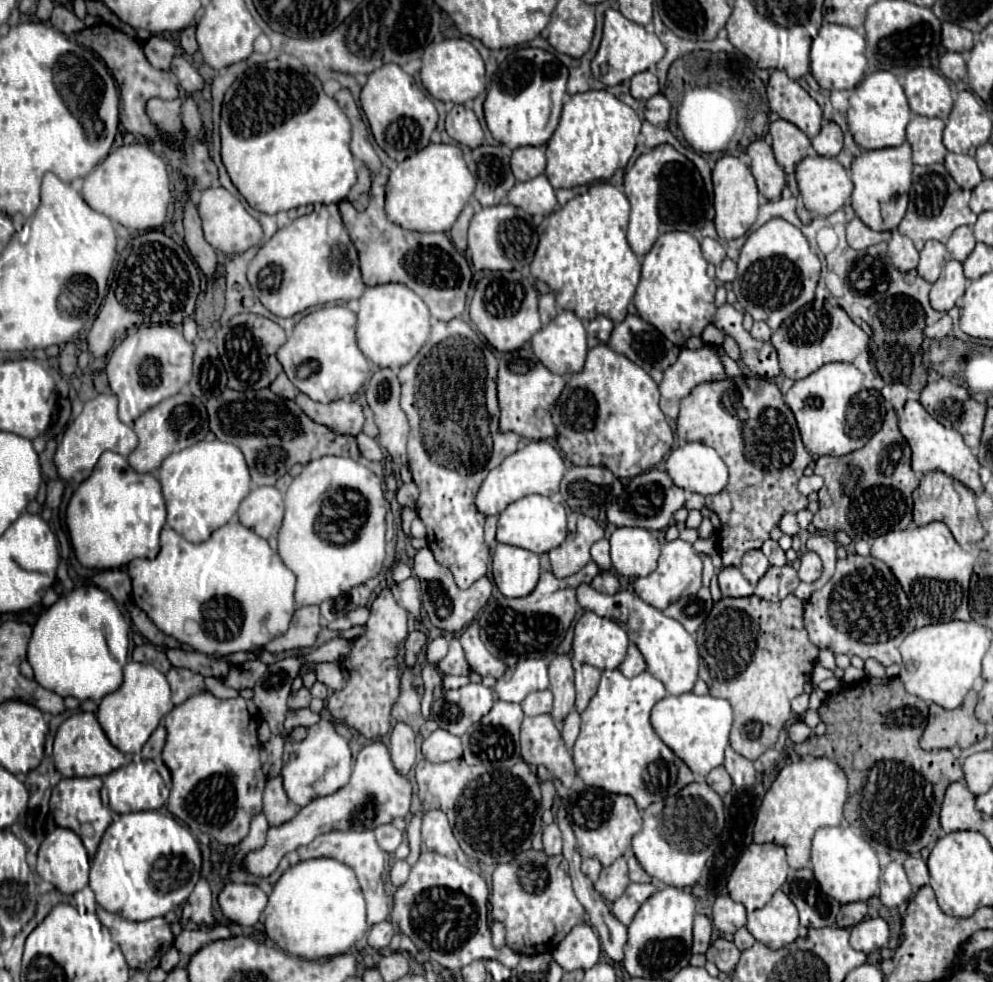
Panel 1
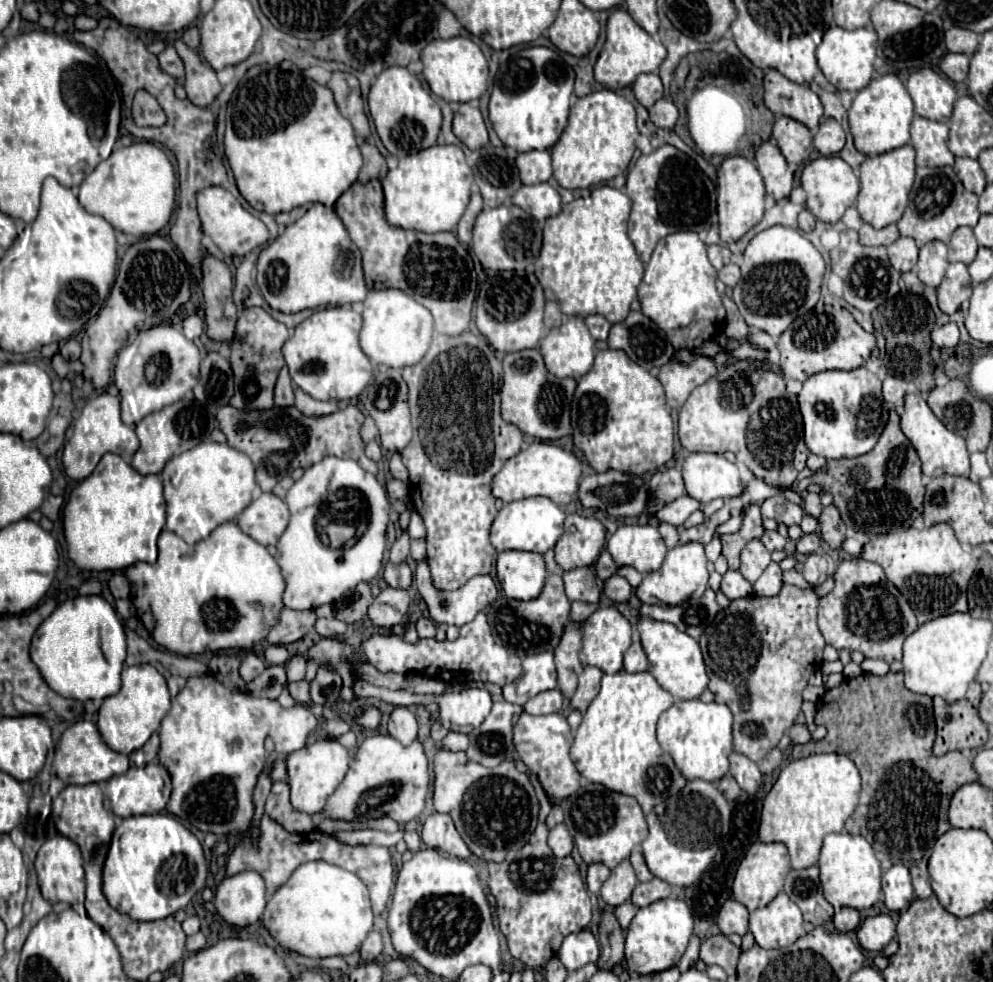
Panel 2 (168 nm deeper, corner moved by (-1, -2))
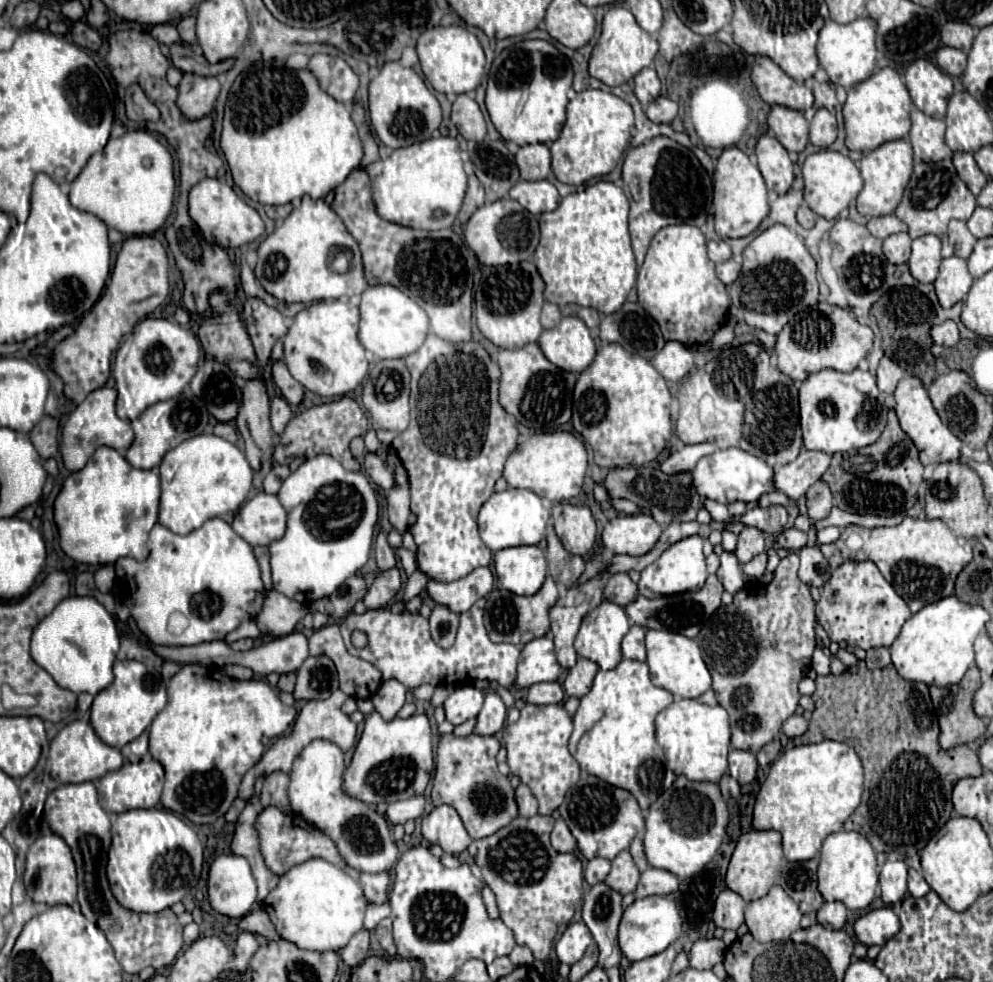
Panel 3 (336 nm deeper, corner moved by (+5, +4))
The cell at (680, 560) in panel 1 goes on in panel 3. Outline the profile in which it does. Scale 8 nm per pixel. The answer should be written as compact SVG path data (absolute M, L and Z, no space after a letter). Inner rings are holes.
M700 535L686 537L672 547L668 547L658 561L648 565L642 571L642 577L638 581L638 591L644 597L656 597L656 595L674 595L674 593L684 593L690 589L700 589L708 577L706 573L706 557L702 553L702 543L704 539Z

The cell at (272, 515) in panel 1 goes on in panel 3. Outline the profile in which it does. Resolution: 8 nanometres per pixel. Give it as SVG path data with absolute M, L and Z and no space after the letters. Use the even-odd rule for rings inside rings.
M254 495L234 517L232 529L252 547L270 545L286 533L286 509L276 495Z

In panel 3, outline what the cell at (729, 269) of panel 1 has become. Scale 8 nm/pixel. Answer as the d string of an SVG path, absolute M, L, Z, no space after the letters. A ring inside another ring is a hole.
M734 259L724 261L724 263L716 265L716 273L718 273L718 279L720 279L724 285L732 285L732 283L738 279L740 263L736 263Z

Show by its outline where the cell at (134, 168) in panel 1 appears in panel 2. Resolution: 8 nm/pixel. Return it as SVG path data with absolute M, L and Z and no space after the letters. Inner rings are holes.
M138 141L112 151L112 155L82 181L78 199L88 213L108 219L114 229L142 237L158 233L170 221L176 197L174 183L174 167L166 153L154 143Z

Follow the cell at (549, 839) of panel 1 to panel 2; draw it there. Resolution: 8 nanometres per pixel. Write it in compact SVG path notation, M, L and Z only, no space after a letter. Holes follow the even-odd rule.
M556 825L548 835L548 845L556 857L566 857L572 851L572 837L564 825Z

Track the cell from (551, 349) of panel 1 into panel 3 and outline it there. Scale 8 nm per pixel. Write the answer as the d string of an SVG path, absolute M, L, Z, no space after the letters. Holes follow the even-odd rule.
M562 317L554 329L542 331L538 345L548 361L554 361L554 365L570 373L584 371L596 355L594 339L578 317Z

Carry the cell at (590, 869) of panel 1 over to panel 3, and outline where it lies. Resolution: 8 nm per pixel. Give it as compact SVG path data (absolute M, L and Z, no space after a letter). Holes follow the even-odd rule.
M596 857L596 859L588 861L588 865L584 869L584 879L588 881L588 885L596 885L596 883L604 881L608 873L610 873L610 861Z

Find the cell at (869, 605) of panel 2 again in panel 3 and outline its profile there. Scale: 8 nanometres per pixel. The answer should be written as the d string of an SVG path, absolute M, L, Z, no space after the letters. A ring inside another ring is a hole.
M846 561L838 569L834 569L830 585L822 587L820 601L816 603L816 619L826 629L830 641L862 649L882 645L890 647L910 615L912 613L904 599L882 577L872 561Z

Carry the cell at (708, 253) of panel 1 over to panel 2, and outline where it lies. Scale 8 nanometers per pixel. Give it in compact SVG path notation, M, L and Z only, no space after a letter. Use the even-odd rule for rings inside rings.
M708 245L708 259L716 269L720 269L732 261L732 253L726 245Z

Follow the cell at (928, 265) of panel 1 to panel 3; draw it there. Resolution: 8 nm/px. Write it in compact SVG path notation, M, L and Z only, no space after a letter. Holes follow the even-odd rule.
M922 235L912 241L910 255L910 273L920 283L932 283L938 275L942 255L940 255L940 239L936 235Z

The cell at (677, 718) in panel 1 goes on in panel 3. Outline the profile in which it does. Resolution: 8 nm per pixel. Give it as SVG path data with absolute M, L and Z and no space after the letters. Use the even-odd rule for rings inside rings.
M674 699L674 703L656 717L656 741L664 749L668 767L688 781L716 783L728 769L726 755L730 749L730 725L728 713L720 705L710 707L696 699Z

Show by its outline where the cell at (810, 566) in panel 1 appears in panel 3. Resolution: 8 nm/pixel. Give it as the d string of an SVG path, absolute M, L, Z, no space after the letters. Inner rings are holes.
M802 547L798 555L800 555L800 569L798 569L800 581L810 587L822 587L830 579L830 565L820 553L820 549Z

